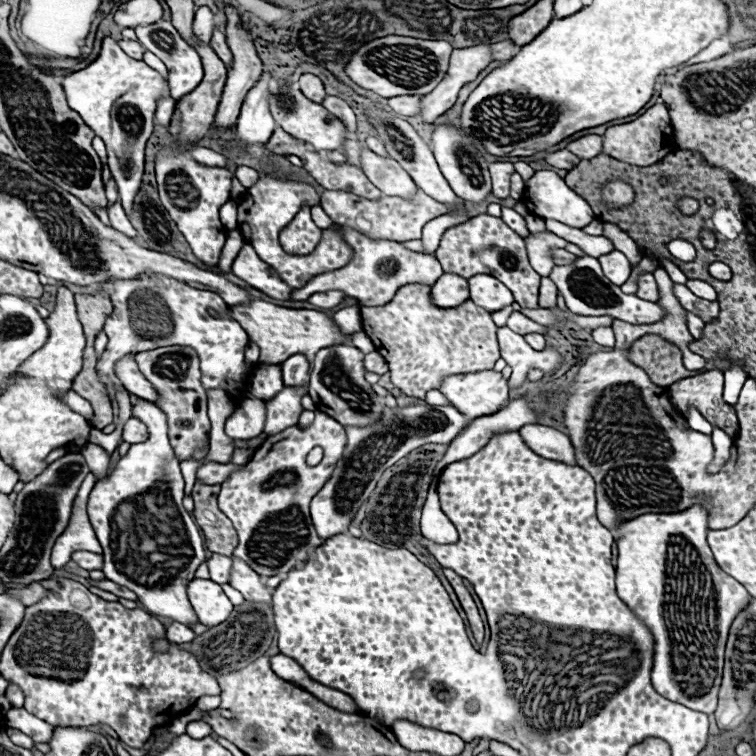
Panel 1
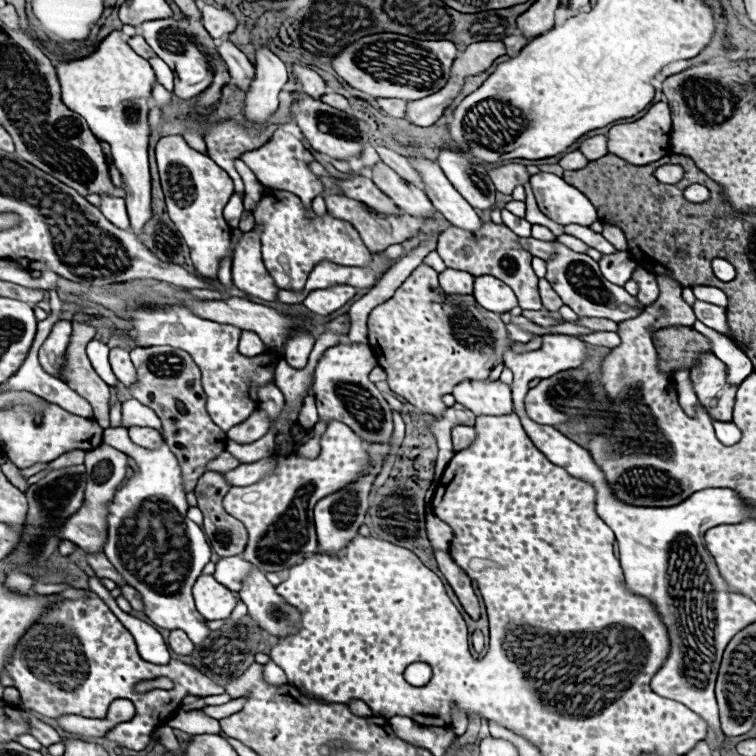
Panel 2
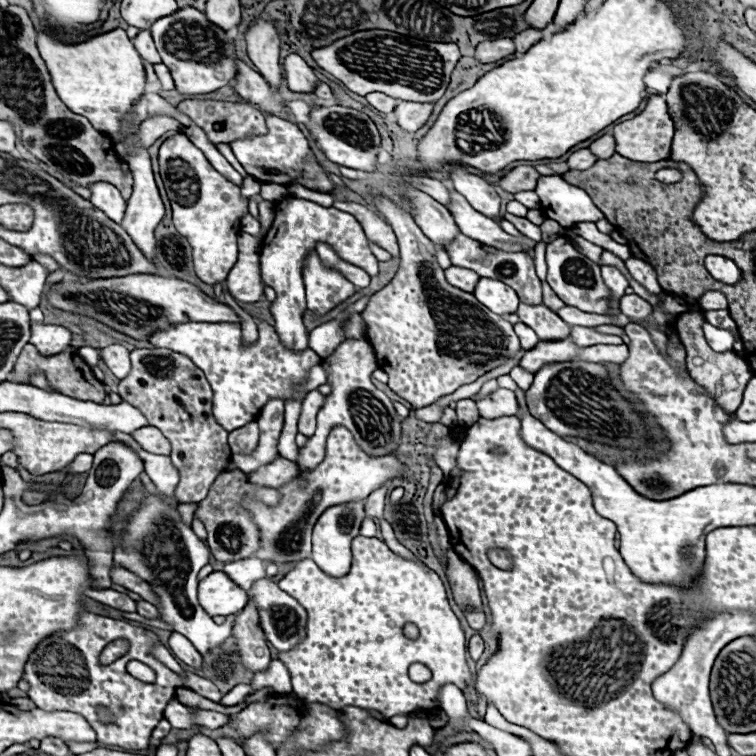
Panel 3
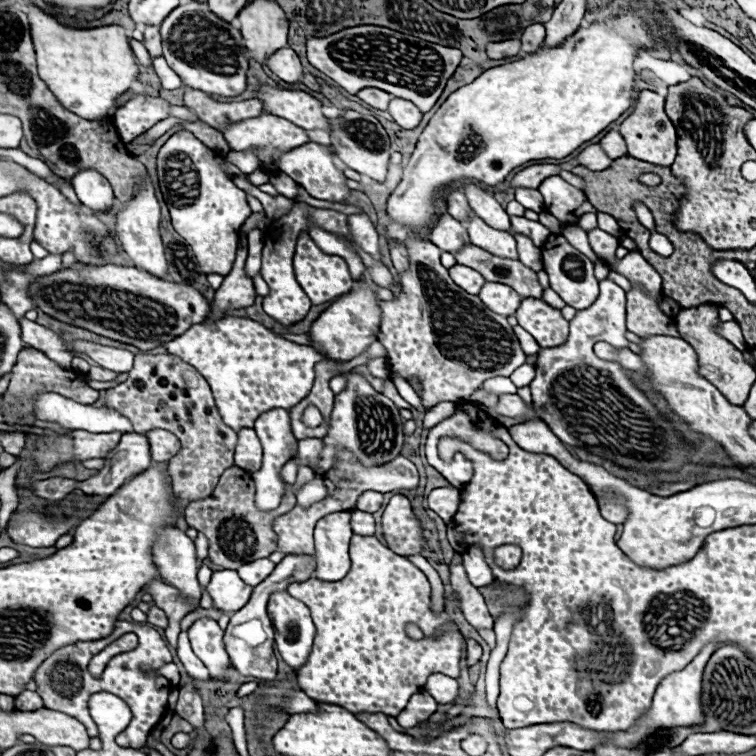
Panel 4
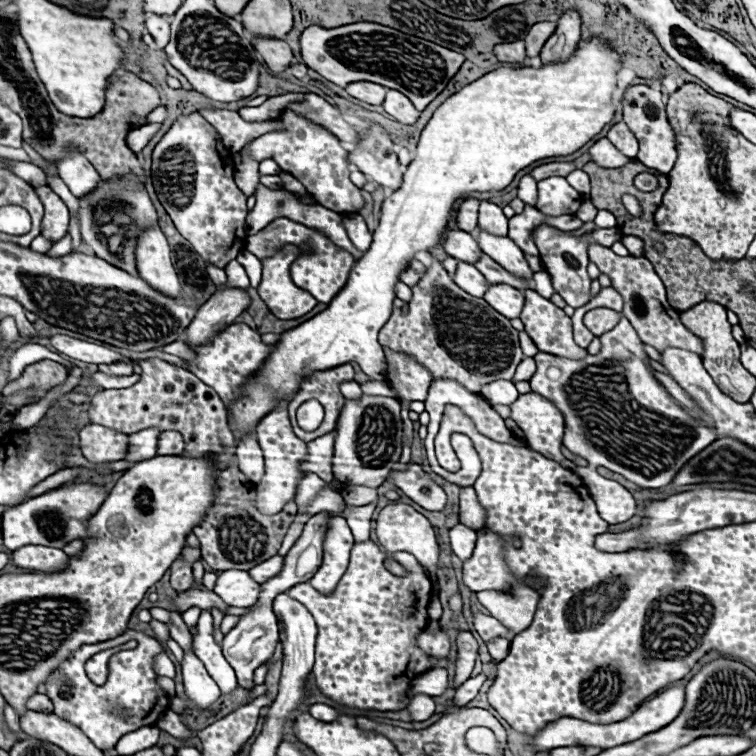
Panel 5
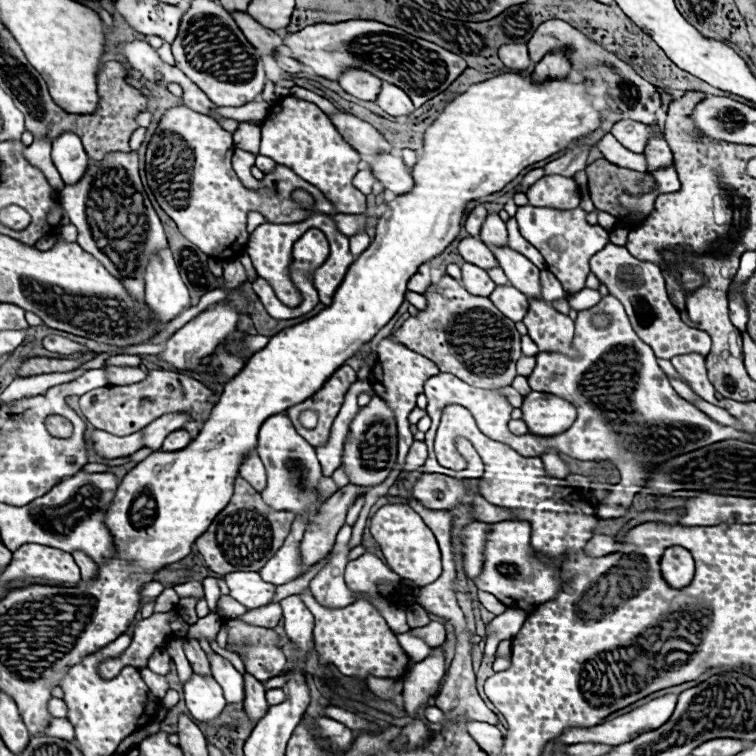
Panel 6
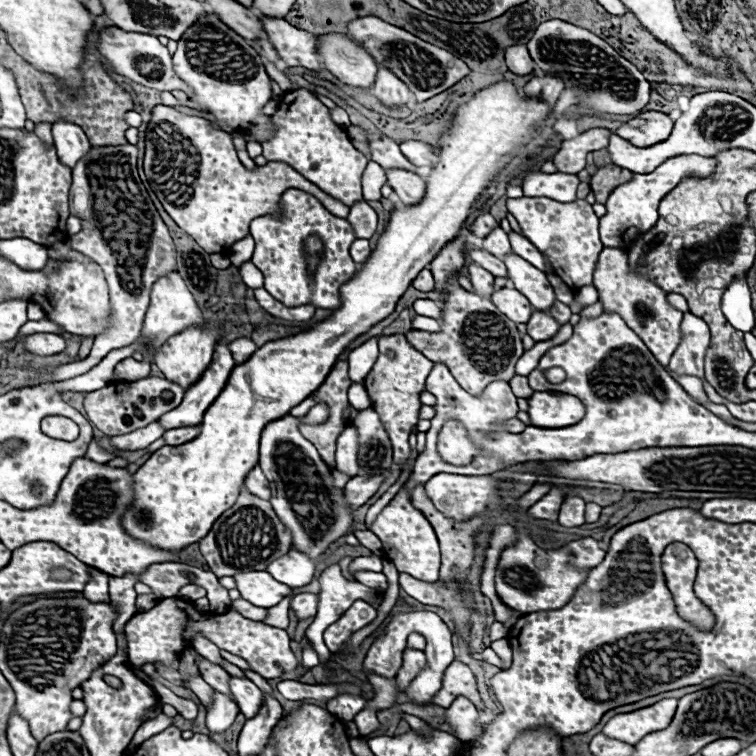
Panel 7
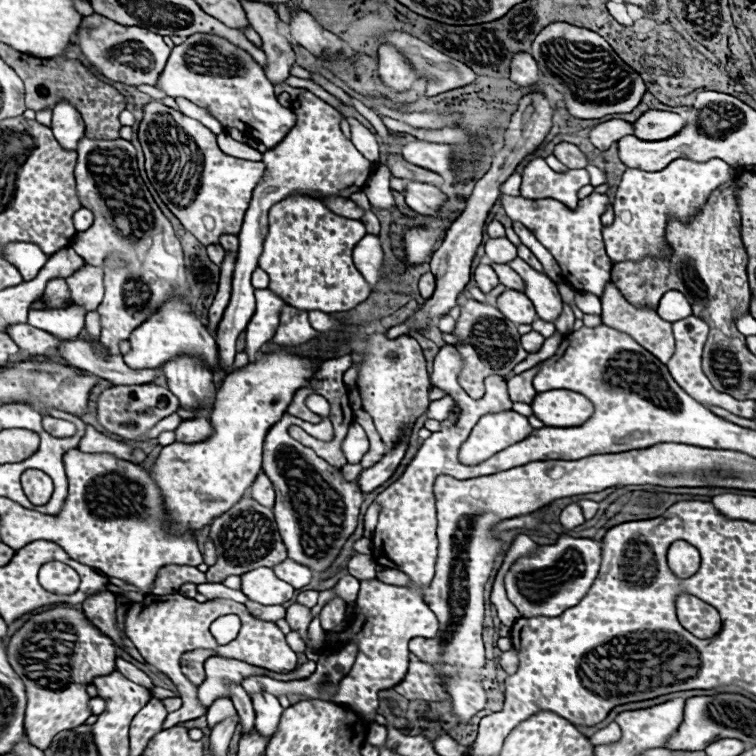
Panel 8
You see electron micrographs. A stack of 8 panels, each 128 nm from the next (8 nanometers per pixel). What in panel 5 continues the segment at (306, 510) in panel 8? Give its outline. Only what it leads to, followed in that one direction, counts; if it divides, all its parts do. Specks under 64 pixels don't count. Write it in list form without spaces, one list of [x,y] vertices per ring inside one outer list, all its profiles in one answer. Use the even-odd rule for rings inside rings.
[[[280,406],[280,408],[272,410],[268,416],[264,416],[256,426],[256,434],[258,434],[258,442],[264,452],[264,462],[266,462],[266,474],[262,476],[260,486],[256,486],[256,494],[258,494],[256,506],[264,514],[276,514],[284,508],[284,504],[288,500],[294,500],[298,480],[304,474],[302,470],[298,470],[298,464],[308,454],[306,442],[302,442],[300,438],[294,436],[290,420],[288,420],[288,410],[284,406]]]

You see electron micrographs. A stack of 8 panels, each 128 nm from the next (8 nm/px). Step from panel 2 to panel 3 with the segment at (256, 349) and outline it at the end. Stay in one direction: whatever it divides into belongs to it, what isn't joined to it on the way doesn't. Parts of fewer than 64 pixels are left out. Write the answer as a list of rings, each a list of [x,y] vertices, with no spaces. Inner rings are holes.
[[[242,308],[240,310],[236,310],[240,316],[242,316],[242,320],[244,320],[244,324],[242,324],[242,342],[248,346],[248,344],[252,344],[252,342],[256,342],[258,340],[258,328],[256,328],[256,322],[254,322],[254,318],[250,316],[250,314],[246,314]]]

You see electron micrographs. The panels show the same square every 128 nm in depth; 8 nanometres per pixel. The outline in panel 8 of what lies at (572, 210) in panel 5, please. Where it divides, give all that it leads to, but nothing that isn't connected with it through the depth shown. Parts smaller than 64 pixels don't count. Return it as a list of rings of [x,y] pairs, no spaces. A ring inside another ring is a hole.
[[[534,158],[522,172],[522,196],[524,198],[554,198],[568,208],[576,208],[578,190],[590,184],[586,169],[575,169],[570,172],[554,172],[544,158]]]

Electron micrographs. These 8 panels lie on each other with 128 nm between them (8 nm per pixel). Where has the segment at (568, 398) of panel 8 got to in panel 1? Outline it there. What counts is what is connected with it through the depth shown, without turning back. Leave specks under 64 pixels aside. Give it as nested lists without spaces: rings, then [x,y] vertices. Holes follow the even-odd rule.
[[[496,370],[448,376],[438,390],[470,420],[494,414],[500,406],[508,404],[508,384]]]

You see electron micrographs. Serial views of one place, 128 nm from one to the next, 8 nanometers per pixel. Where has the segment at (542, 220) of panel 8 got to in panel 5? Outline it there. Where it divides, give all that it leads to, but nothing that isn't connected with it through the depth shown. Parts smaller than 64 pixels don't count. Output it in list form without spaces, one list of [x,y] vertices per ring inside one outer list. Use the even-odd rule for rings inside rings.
[[[542,224],[540,228],[536,228],[534,232],[536,238],[536,246],[540,250],[540,260],[544,264],[544,270],[550,274],[552,278],[552,286],[554,290],[566,300],[568,306],[572,308],[580,308],[590,300],[590,276],[586,272],[588,266],[588,242],[584,236],[568,236],[562,234],[556,228],[550,228],[546,224]],[[618,228],[596,229],[592,234],[592,240],[600,245],[611,247],[616,240],[620,240],[620,230]]]

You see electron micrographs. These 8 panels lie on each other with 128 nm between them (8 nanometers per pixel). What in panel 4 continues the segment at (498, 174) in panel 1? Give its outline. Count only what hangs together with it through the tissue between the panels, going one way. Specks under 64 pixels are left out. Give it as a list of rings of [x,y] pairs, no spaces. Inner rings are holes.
[[[534,164],[534,166],[528,166],[528,168],[520,170],[520,172],[512,178],[510,186],[512,186],[512,188],[538,188],[544,178],[558,174],[558,170],[560,170],[560,168],[554,166],[554,164]]]

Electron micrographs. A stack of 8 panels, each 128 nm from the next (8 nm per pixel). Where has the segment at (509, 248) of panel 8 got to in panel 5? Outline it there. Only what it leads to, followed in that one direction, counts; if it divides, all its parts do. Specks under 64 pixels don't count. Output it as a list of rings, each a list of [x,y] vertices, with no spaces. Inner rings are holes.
[[[480,200],[480,210],[478,210],[478,226],[490,234],[504,236],[508,232],[508,218],[504,216],[502,208],[488,202]]]

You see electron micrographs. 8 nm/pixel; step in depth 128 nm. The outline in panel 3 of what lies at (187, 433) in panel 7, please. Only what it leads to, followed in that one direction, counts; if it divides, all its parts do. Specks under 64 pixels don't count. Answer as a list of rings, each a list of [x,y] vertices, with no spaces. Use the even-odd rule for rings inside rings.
[[[144,426],[132,432],[132,438],[152,454],[170,454],[170,442],[162,436],[162,432],[154,426]]]

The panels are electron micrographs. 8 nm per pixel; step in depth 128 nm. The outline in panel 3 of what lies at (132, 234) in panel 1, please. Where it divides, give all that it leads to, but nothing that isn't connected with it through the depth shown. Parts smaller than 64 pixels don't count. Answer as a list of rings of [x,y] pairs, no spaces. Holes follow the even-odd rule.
[[[96,182],[90,186],[90,190],[92,190],[90,202],[98,210],[102,210],[110,220],[120,224],[120,220],[124,218],[124,208],[126,208],[126,200],[120,196],[120,192],[106,182]]]

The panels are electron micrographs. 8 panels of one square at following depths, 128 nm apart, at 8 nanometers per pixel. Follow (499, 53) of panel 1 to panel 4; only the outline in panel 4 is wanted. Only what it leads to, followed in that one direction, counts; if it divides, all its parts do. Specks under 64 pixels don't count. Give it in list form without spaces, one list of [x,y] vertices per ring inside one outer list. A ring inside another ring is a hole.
[[[532,24],[532,26],[528,26],[526,30],[524,30],[524,34],[522,34],[522,52],[536,52],[536,50],[540,50],[540,44],[542,44],[542,40],[544,40],[544,26],[542,24]]]

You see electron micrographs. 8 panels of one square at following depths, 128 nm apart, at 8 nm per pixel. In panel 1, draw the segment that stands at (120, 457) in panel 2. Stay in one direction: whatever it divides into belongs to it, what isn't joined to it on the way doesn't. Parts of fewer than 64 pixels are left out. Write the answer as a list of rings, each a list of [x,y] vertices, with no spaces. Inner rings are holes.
[[[86,442],[86,444],[82,446],[82,450],[80,450],[80,452],[82,452],[82,456],[86,458],[86,464],[88,464],[90,472],[94,472],[98,480],[102,480],[104,476],[108,476],[110,456],[108,456],[100,446]]]

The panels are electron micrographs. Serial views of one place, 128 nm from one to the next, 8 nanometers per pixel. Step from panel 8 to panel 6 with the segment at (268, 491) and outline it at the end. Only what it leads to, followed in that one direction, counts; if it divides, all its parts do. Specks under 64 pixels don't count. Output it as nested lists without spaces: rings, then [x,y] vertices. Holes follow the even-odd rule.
[[[252,450],[240,464],[240,476],[244,480],[248,480],[258,492],[262,492],[266,488],[266,470],[264,470],[264,464],[258,456],[256,450]]]

